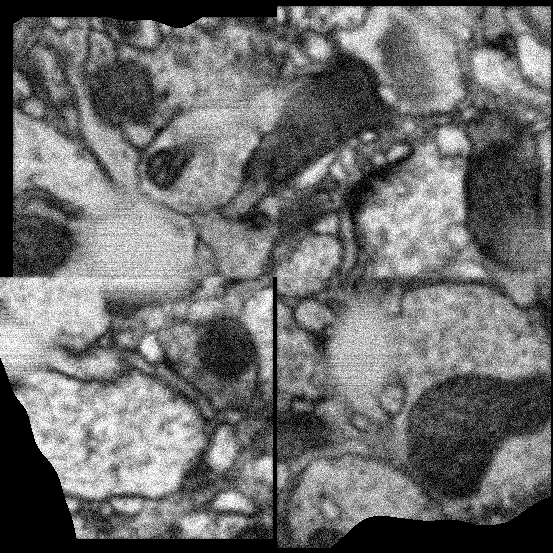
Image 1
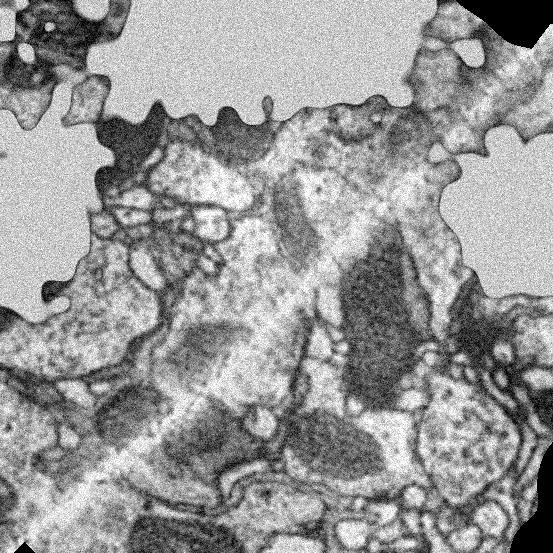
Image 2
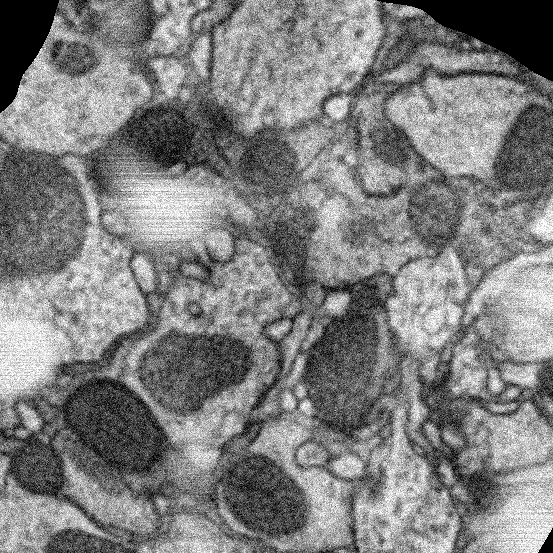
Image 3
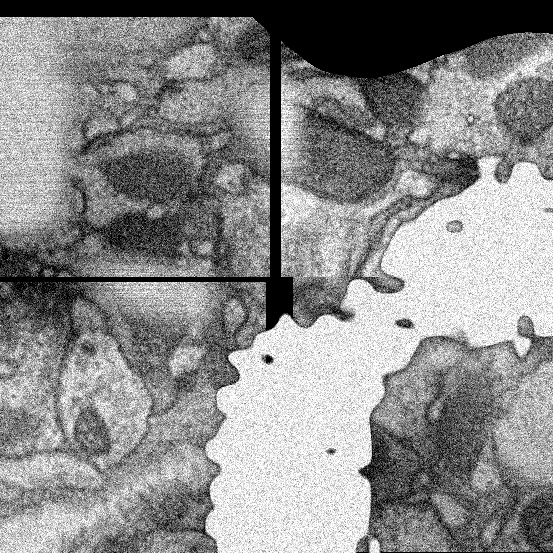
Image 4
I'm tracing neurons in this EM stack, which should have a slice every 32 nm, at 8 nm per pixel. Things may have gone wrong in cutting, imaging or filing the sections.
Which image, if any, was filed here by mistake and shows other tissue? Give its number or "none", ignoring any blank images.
none

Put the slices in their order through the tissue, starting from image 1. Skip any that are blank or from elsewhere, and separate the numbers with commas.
1, 4, 2, 3

